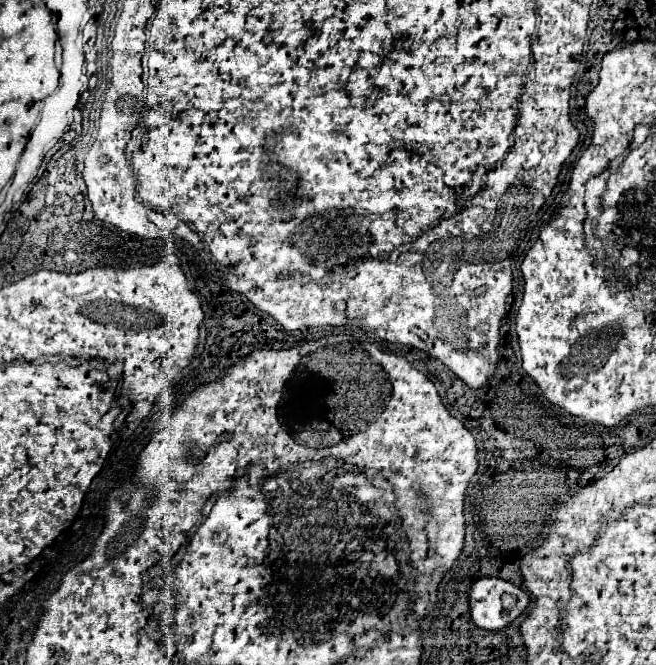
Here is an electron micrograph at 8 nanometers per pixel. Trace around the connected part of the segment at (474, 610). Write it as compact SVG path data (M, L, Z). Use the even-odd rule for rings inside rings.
M478 578L470 588L470 616L478 628L486 630L504 630L510 626L530 604L530 596L502 580L502 578ZM502 592L510 592L518 596L518 604L512 610L504 610L500 604Z

